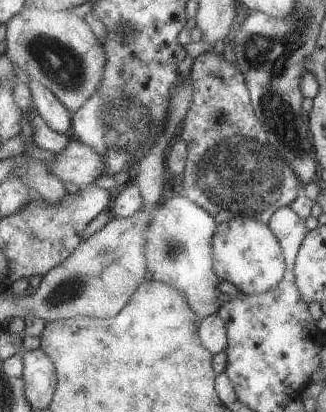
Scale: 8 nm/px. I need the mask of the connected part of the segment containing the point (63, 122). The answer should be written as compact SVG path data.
M29 81L28 89L35 104L35 111L45 121L49 129L64 135L70 128L71 113L43 85Z

